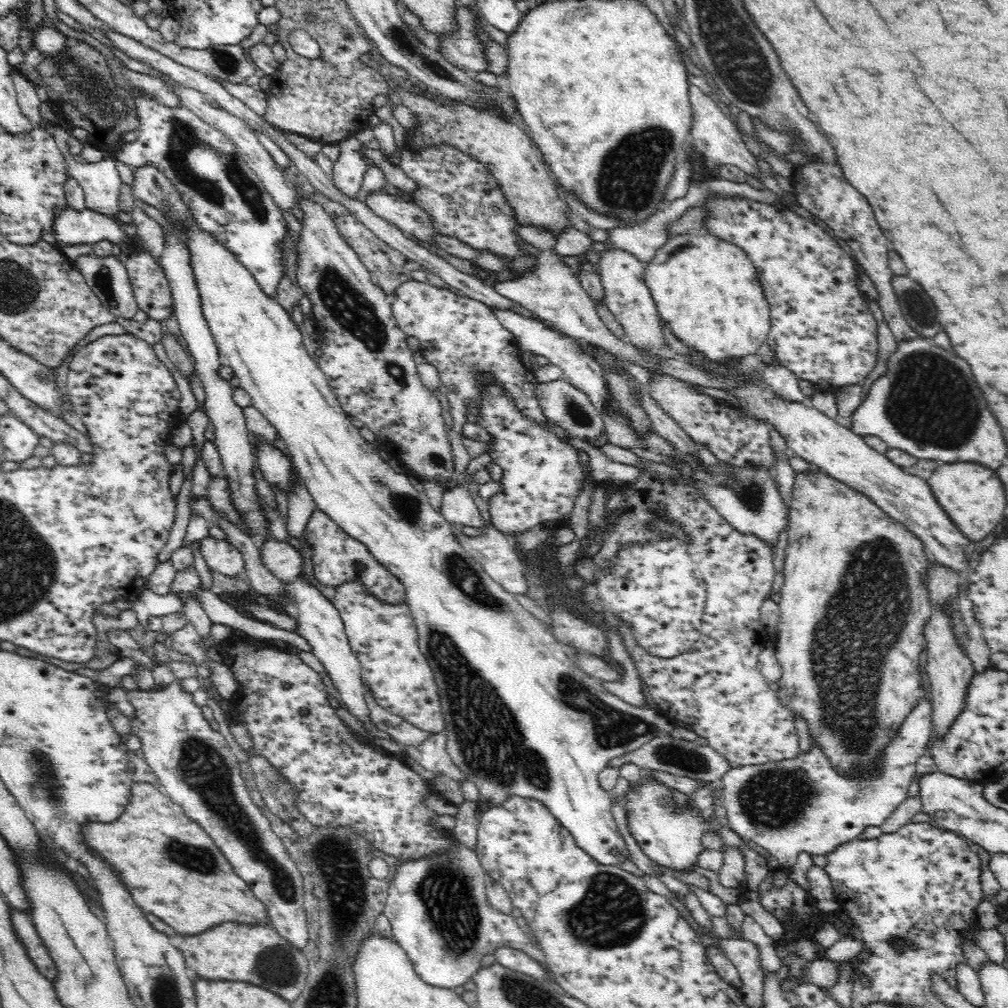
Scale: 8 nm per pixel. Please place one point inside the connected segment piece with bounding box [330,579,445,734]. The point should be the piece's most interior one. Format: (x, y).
(382, 636)

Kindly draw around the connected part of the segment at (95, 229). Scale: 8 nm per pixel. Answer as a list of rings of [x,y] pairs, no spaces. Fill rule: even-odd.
[[[68,205],[53,219],[53,236],[49,238],[57,246],[94,243],[104,239],[126,251],[140,245],[138,237],[126,235],[121,230],[119,218],[114,219],[90,209],[82,211]]]

